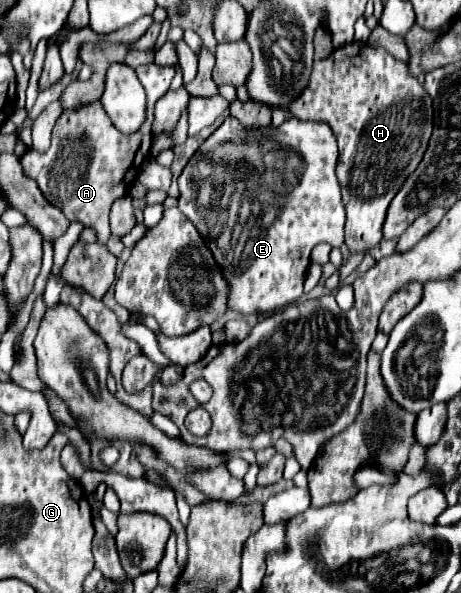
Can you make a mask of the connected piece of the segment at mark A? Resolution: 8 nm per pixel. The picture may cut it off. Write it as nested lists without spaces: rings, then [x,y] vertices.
[[[143,64],[137,68],[137,76],[147,92],[149,100],[149,116],[139,132],[133,136],[121,134],[99,100],[81,104],[71,110],[63,110],[61,118],[53,128],[51,146],[47,152],[27,150],[21,158],[21,166],[29,178],[33,178],[43,192],[43,196],[53,204],[59,206],[61,212],[69,220],[83,222],[89,228],[97,230],[99,244],[107,244],[109,232],[109,208],[111,204],[125,196],[133,180],[137,178],[137,170],[141,170],[145,158],[151,152],[151,124],[153,124],[153,110],[155,102],[169,90],[175,70],[169,66],[157,64]]]

